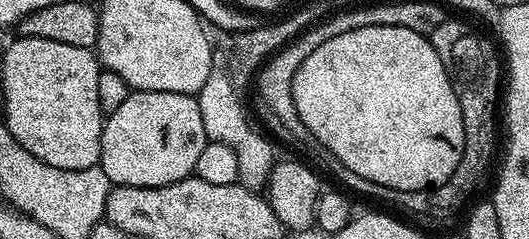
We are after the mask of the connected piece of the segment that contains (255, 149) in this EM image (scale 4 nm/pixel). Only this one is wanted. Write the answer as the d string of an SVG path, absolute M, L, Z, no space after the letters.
M215 66L211 74L207 74L207 82L203 82L201 91L196 93L199 114L203 114L203 130L209 140L223 142L231 146L231 150L235 150L235 158L239 158L239 174L245 187L261 190L264 189L275 163L274 141L256 123L253 125L249 121L236 91L238 92L238 89L229 76L228 68Z

